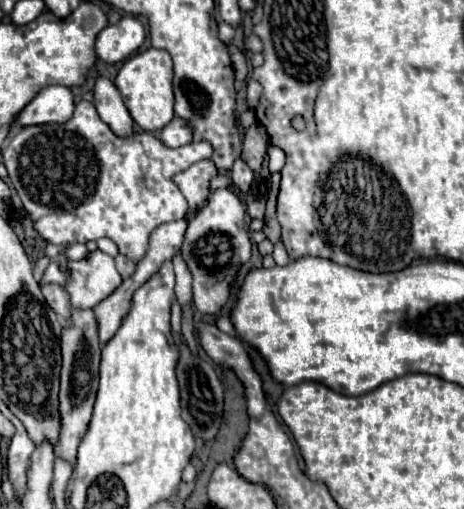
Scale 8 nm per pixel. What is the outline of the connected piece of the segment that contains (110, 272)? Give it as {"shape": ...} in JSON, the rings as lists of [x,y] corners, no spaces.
{"shape":[[[100,249],[92,251],[82,261],[68,261],[66,267],[72,271],[66,291],[70,293],[74,309],[92,309],[122,283],[114,259]]]}

